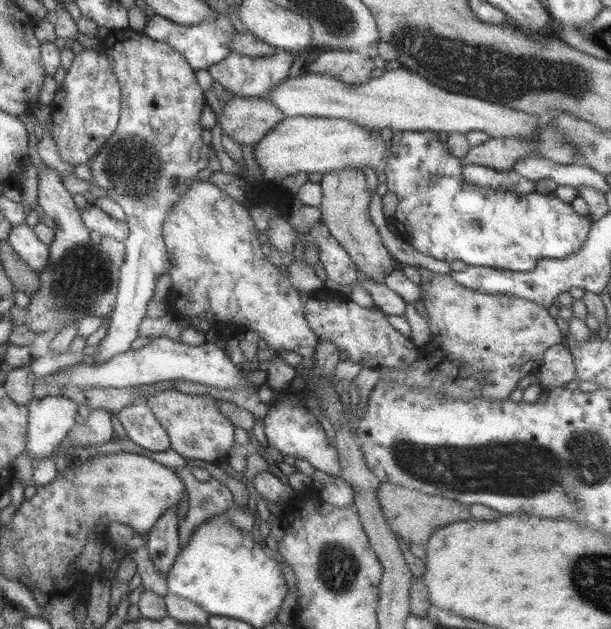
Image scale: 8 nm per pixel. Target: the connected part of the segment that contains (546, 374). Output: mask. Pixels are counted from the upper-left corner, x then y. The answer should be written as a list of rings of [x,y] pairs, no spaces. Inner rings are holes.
[[[558,342],[546,345],[536,371],[539,372],[537,383],[541,388],[562,387],[576,378],[571,353]]]

